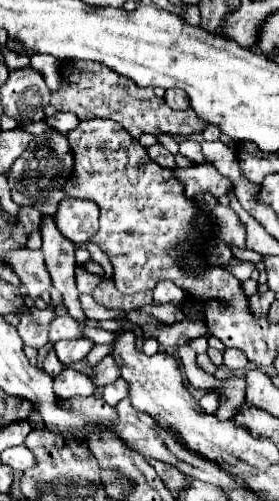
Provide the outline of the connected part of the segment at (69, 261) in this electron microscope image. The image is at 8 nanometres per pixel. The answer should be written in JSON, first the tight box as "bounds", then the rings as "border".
{"bounds":[43,228,87,324],"border":[[[43,228],[43,254],[45,266],[51,274],[53,286],[63,296],[63,306],[69,316],[73,316],[79,324],[87,322],[87,316],[79,302],[79,292],[75,288],[75,244],[65,240],[57,228]]]}

